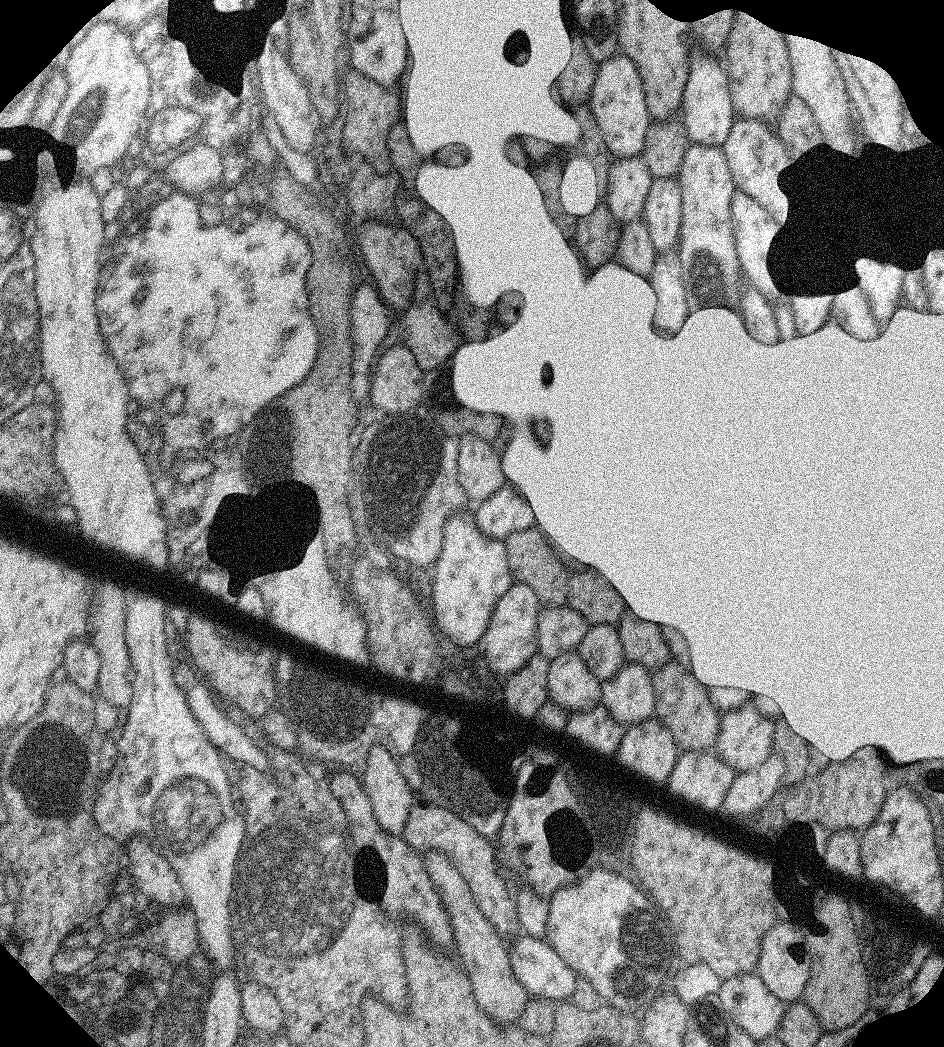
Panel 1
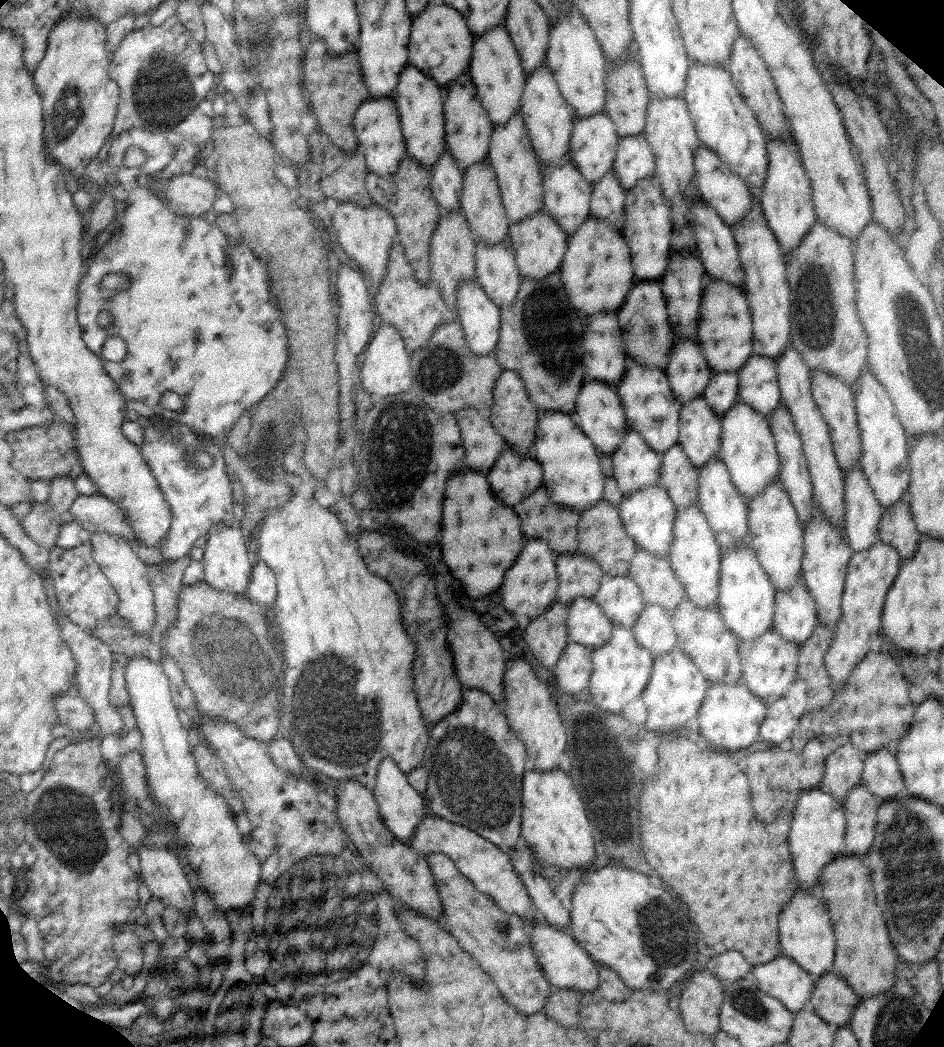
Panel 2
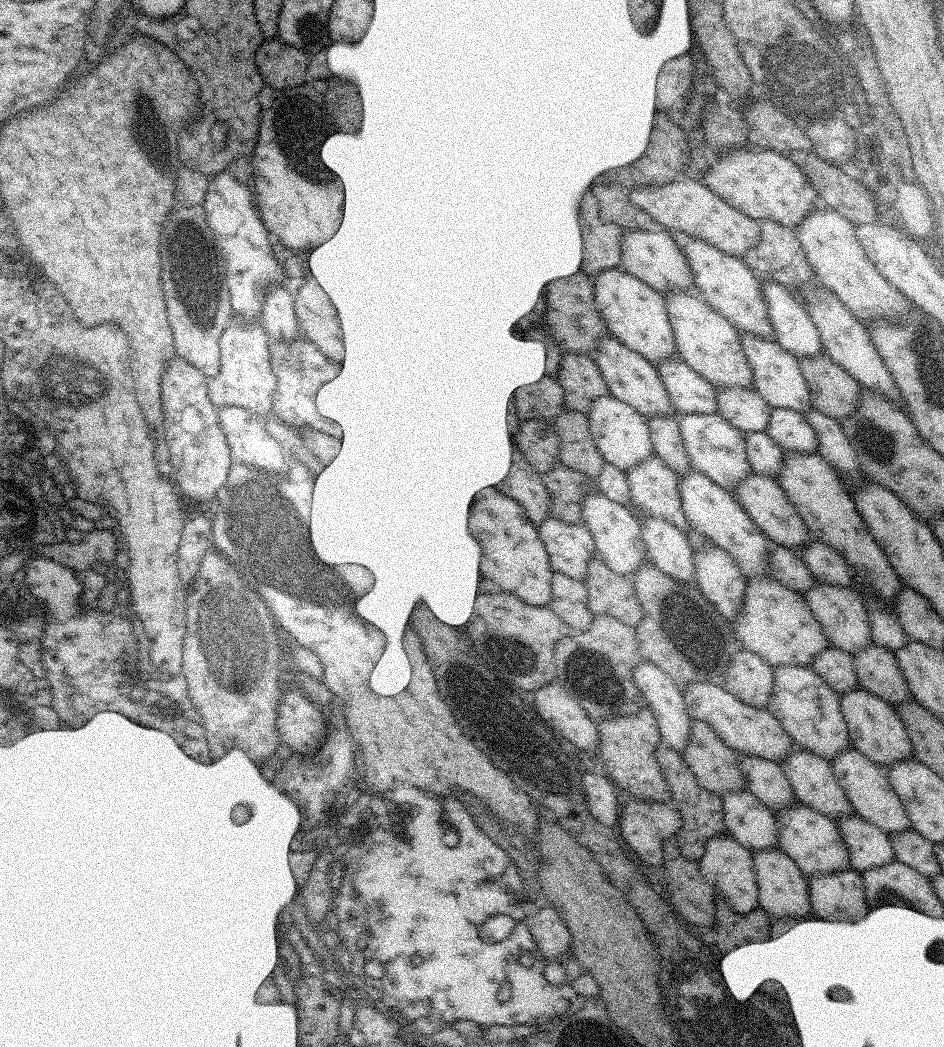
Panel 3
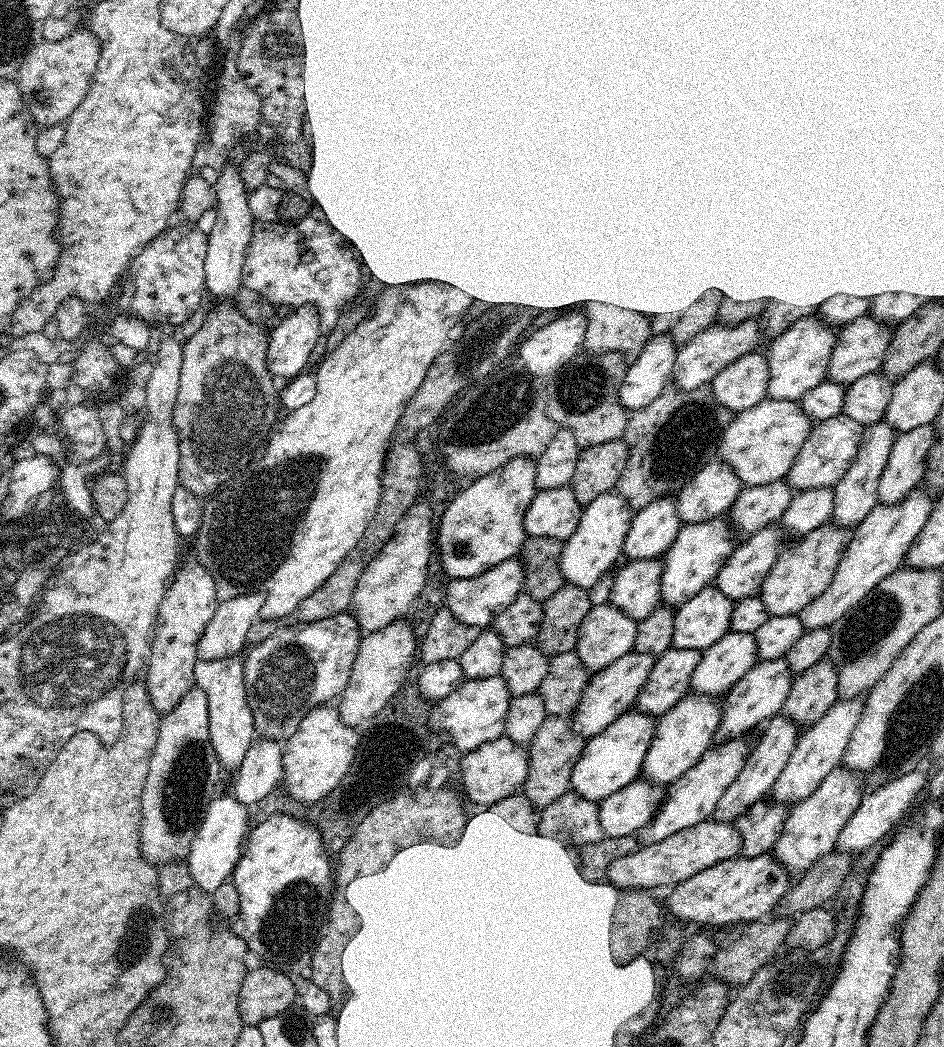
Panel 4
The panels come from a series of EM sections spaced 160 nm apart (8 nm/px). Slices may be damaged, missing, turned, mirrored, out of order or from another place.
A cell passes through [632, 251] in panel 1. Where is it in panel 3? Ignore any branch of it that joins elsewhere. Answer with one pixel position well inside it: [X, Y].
[836, 666]

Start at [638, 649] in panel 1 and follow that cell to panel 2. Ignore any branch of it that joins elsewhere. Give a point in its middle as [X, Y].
[656, 577]

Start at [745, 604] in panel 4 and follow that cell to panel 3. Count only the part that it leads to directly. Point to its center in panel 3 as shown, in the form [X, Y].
[767, 456]

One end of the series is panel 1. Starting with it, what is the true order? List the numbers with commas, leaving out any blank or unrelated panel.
1, 2, 4, 3

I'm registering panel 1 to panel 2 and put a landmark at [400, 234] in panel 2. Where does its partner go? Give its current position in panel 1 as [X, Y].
[424, 235]

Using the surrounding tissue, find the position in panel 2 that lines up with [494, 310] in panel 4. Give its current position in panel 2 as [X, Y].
[323, 369]

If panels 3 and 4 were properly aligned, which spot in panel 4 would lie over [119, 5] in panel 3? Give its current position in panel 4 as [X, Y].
[113, 1037]

